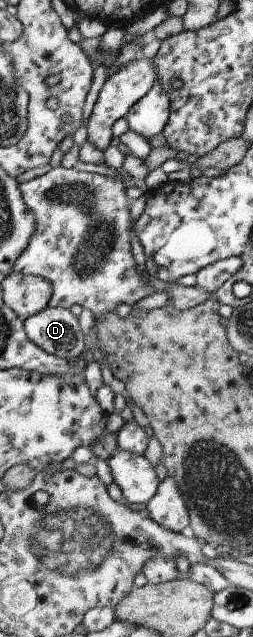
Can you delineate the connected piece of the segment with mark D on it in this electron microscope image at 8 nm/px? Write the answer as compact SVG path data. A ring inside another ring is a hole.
M47 305L22 322L29 341L49 355L68 360L79 357L85 349L77 317L67 308Z

